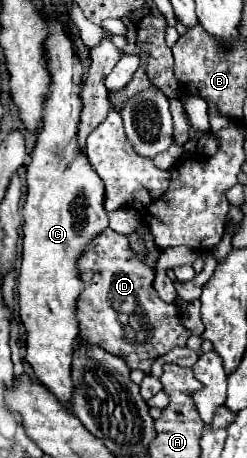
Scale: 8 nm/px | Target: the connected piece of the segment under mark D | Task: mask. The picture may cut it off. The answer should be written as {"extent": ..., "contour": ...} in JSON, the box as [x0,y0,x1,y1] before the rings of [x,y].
{"extent":[77,227,189,375],"contour":[[[111,227],[103,229],[103,233],[99,233],[77,259],[77,267],[83,281],[83,291],[77,299],[77,319],[83,339],[103,347],[109,353],[121,355],[131,369],[143,369],[147,375],[155,357],[169,353],[175,345],[185,345],[189,331],[183,327],[175,305],[165,303],[157,297],[153,289],[155,273],[133,255],[127,235],[115,233]]]}

